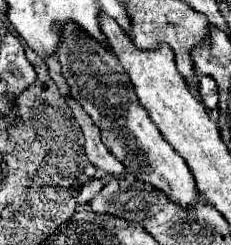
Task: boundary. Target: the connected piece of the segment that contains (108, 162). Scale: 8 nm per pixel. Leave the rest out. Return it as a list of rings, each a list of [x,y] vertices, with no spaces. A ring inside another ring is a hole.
[[[65,97],[65,103],[69,105],[69,109],[73,111],[81,131],[83,131],[83,137],[85,137],[85,153],[87,153],[87,159],[107,171],[107,173],[127,173],[127,169],[107,151],[107,147],[101,143],[101,135],[99,135],[99,129],[93,125],[91,117],[87,117],[87,113],[83,111],[81,105],[75,103],[73,97]]]

